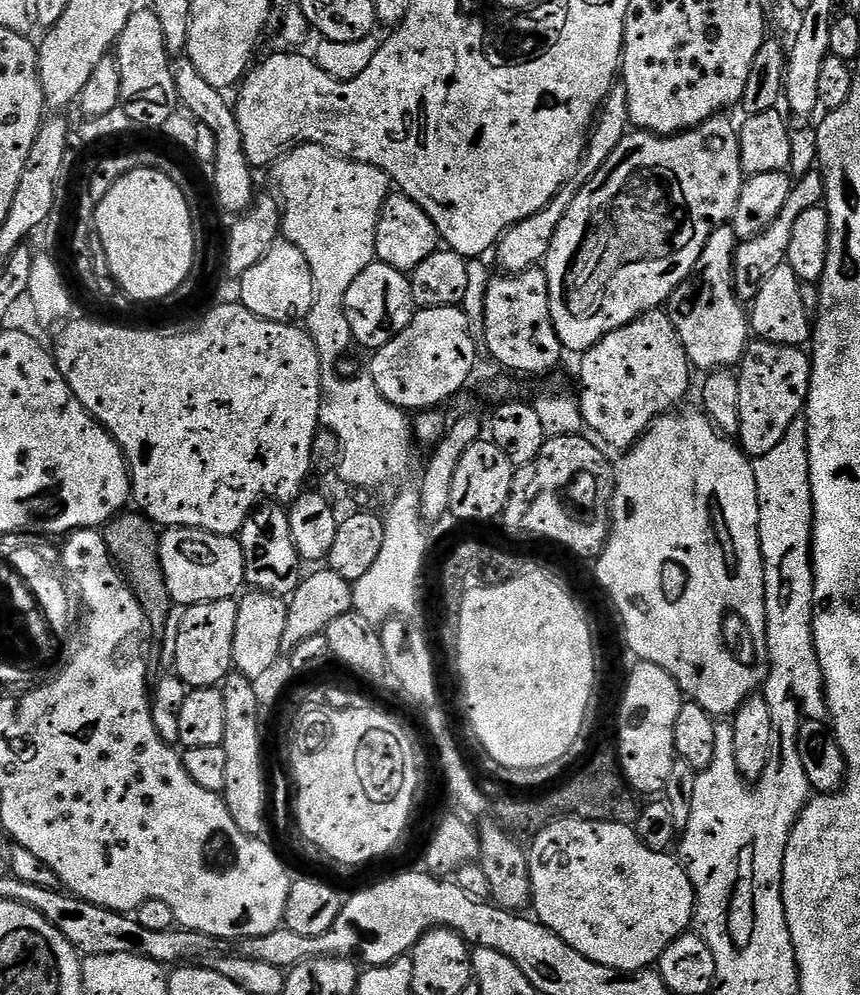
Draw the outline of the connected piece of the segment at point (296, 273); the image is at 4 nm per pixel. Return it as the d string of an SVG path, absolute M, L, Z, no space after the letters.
M285 240L277 241L259 262L239 277L238 284L239 303L267 321L291 323L297 319L299 311L307 312L313 305L314 284L310 264L296 246Z

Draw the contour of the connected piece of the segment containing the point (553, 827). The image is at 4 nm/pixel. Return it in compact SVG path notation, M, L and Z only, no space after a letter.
M557 818L551 821L541 832L531 837L532 848L527 849L528 869L530 870L530 886L532 887L532 898L530 901L531 911L535 919L545 924L562 942L574 946L578 954L590 958L590 962L598 962L602 966L610 966L614 970L623 972L637 972L643 968L652 968L659 961L662 950L674 942L683 932L693 927L696 914L696 887L690 882L688 872L683 863L675 855L670 856L667 851L655 852L640 840L635 827L630 824L615 824L605 820L581 820L579 818Z

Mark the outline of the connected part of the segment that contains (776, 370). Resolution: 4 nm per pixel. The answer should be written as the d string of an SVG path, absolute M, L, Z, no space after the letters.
M756 338L749 343L744 357L740 359L738 375L738 443L744 449L745 456L755 458L766 454L766 450L786 438L786 430L790 430L795 420L801 419L812 381L812 358L804 348L778 346Z

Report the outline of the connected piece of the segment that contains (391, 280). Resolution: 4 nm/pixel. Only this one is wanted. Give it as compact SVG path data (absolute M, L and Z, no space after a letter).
M374 262L354 278L350 290L346 290L344 313L346 322L350 322L353 341L357 345L375 350L386 346L406 326L410 326L412 317L418 309L412 297L412 282L405 273L394 270L394 266Z

